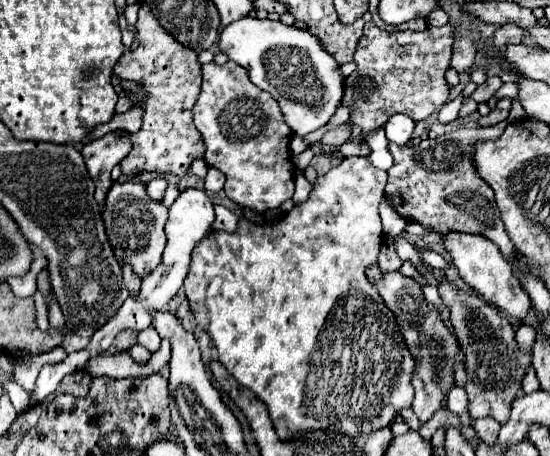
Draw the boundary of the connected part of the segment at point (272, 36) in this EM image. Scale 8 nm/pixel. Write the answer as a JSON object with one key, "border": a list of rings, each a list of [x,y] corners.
{"border":[[[244,16],[244,20],[234,20],[220,28],[220,52],[246,68],[250,80],[278,100],[286,124],[298,136],[322,128],[344,96],[340,66],[322,50],[318,38],[308,30]]]}

